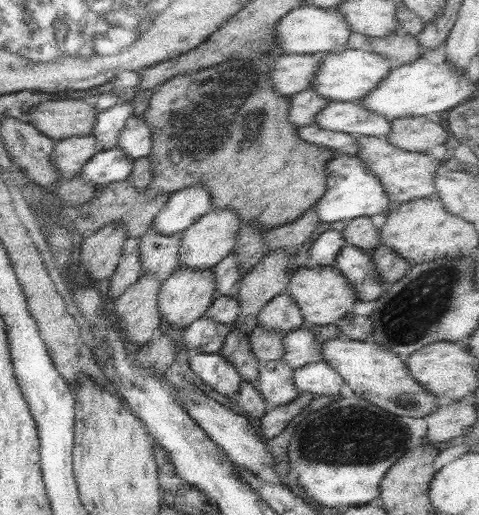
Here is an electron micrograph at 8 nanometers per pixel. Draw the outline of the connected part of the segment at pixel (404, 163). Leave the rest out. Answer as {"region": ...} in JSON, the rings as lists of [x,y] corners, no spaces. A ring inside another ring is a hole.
{"region":[[[359,136],[357,144],[359,144],[359,151],[356,155],[371,170],[371,174],[379,178],[379,182],[385,188],[387,200],[390,201],[391,207],[415,199],[436,196],[435,188],[433,188],[433,177],[438,169],[446,167],[443,161],[437,161],[427,156],[425,152],[399,150],[399,148],[391,146],[385,136]]]}

